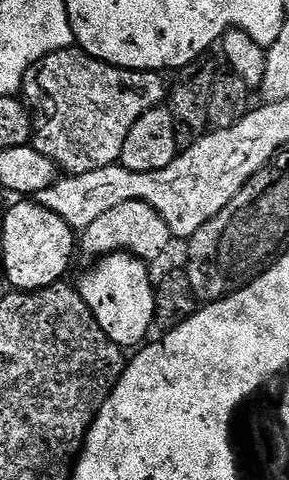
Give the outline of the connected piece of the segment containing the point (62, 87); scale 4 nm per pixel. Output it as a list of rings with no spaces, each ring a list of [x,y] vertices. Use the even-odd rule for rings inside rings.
[[[61,49],[40,59],[24,75],[20,90],[21,100],[34,121],[32,144],[40,155],[52,159],[52,163],[66,175],[88,175],[88,171],[103,169],[121,162],[124,139],[128,131],[150,109],[157,109],[167,100],[168,85],[162,82],[163,74],[145,69],[121,69],[104,63],[82,49]]]

